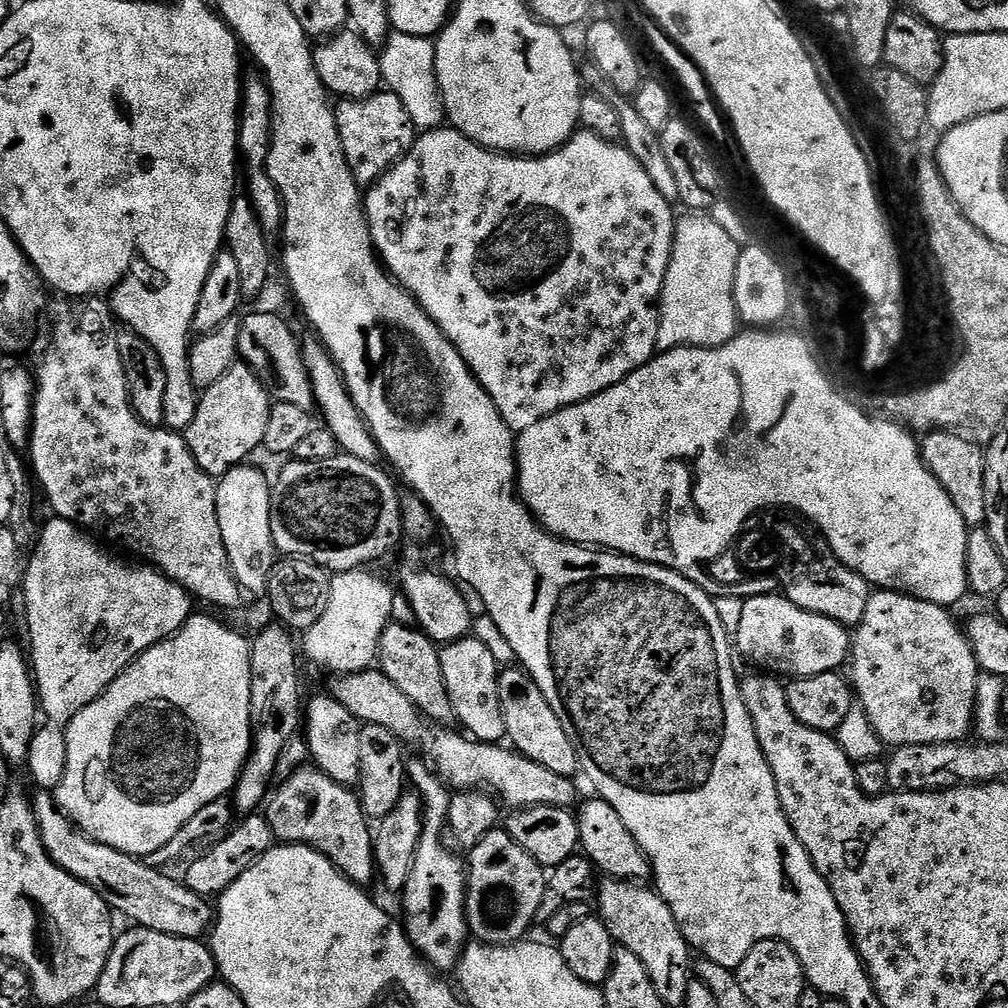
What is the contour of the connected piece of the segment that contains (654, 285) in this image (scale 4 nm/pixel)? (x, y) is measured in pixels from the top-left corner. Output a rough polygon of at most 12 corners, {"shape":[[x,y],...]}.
{"shape":[[421,131],[362,203],[513,433],[657,355],[638,158]]}

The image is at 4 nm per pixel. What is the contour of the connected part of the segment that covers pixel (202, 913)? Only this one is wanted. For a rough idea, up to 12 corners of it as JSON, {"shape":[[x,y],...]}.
{"shape":[[35,794],[44,851],[133,925],[198,940],[214,908]]}

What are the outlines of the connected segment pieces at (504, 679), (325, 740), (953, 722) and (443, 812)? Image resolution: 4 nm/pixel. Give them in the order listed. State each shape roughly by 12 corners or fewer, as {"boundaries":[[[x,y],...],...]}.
{"boundaries":[[[505,667],[497,688],[507,743],[575,777],[576,746],[532,677]],[[331,694],[302,712],[311,763],[344,788],[360,782],[354,714]],[[873,591],[850,640],[885,745],[971,733],[982,675],[953,613]],[[427,764],[406,776],[424,833],[402,893],[408,941],[437,973],[470,940],[466,864],[442,835],[453,793]]]}

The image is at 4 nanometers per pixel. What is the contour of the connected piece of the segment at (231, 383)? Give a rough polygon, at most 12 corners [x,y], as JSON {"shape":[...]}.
{"shape":[[243,362],[196,401],[182,432],[219,478],[263,445],[273,403]]}

